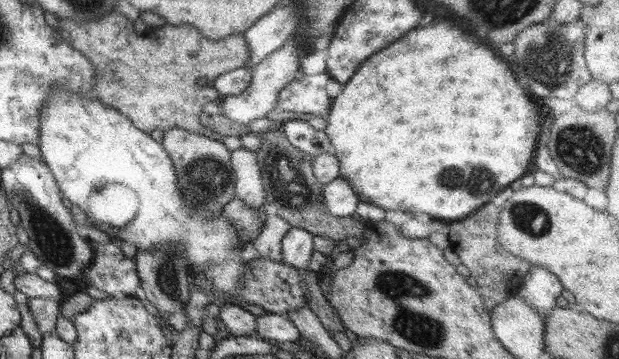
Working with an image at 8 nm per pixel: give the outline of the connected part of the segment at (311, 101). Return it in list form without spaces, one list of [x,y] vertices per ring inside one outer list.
[[[325,72],[316,75],[304,75],[282,88],[278,93],[276,109],[297,114],[311,114],[322,117],[329,113],[332,98],[326,91],[330,76]]]

